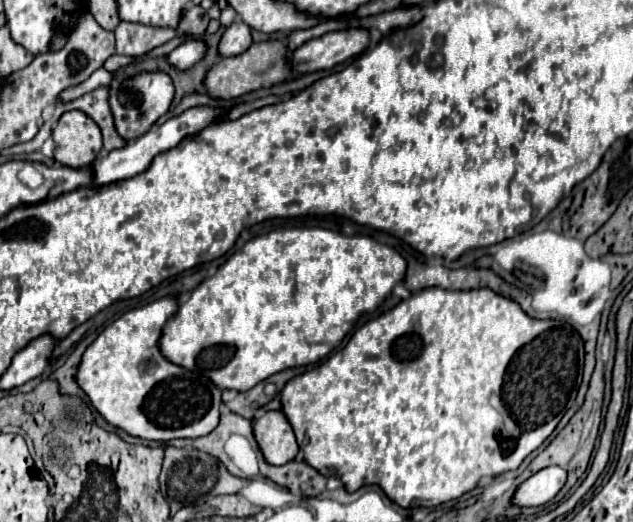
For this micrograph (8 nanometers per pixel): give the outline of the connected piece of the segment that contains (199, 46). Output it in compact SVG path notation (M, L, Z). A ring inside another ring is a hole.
M198 38L186 40L178 48L174 48L166 58L168 62L172 62L172 66L176 66L176 70L188 70L192 62L200 62L200 58L204 58L204 42L200 42Z

